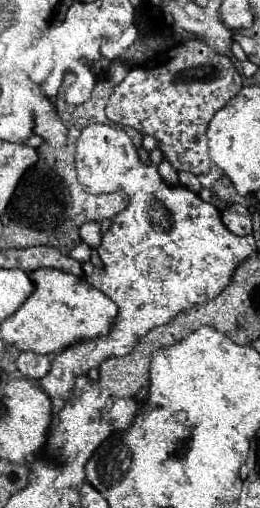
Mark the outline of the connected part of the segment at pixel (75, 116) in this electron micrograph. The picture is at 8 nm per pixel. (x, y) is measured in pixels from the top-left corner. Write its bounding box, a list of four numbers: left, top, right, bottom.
[56,78,114,132]

